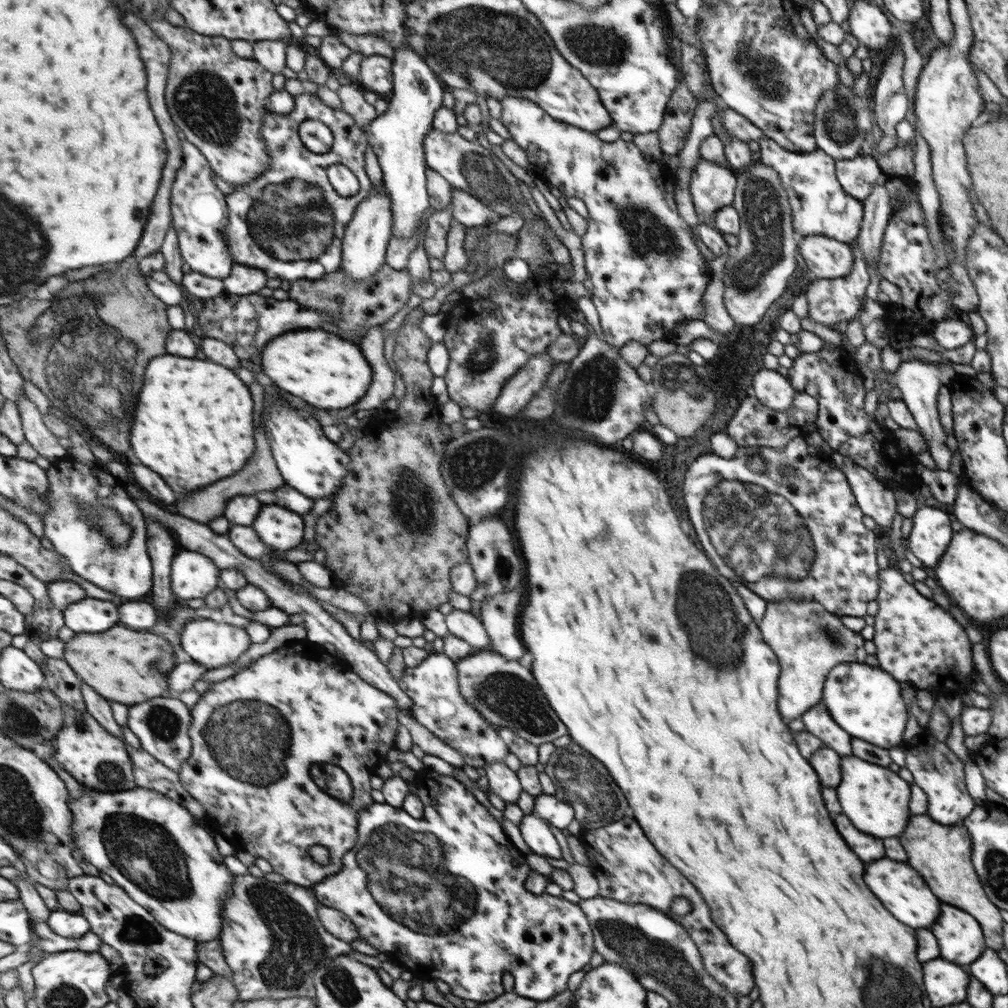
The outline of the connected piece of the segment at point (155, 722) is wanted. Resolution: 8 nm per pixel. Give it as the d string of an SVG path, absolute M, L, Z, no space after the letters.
M157 698L157 700L148 700L141 704L129 707L129 717L127 719L128 727L138 737L142 748L149 752L154 758L157 758L159 762L165 764L165 766L172 768L172 770L181 773L181 767L189 761L191 753L193 753L193 741L192 730L193 715L192 710L189 710L185 706L185 702L181 702L178 698Z

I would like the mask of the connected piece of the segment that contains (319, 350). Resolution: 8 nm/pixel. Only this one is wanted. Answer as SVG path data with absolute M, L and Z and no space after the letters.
M297 330L271 340L263 352L263 366L279 388L325 410L351 406L371 382L371 370L363 354L347 340L325 330Z

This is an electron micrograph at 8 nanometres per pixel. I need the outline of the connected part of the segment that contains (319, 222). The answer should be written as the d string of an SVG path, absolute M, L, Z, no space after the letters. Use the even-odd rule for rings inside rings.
M311 93L297 95L294 111L289 114L268 112L262 133L268 144L269 156L272 158L270 169L256 182L234 186L236 190L226 195L230 208L226 235L232 248L234 264L261 269L270 279L283 280L288 285L301 279L321 280L323 276L338 272L344 262L345 233L348 224L355 214L355 208L373 186L364 169L364 152L368 145L366 134L353 122L348 112L342 108L330 108L319 96ZM305 120L320 120L332 131L333 145L328 152L315 154L301 142L299 126ZM332 164L344 164L356 176L358 191L353 196L344 197L335 190L333 182L328 177L328 168Z

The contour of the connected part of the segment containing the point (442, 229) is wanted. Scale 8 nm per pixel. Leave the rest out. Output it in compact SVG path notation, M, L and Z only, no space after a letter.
M448 204L445 208L435 210L429 215L422 238L426 256L442 260L446 249L446 236L450 229L451 211L452 207Z

